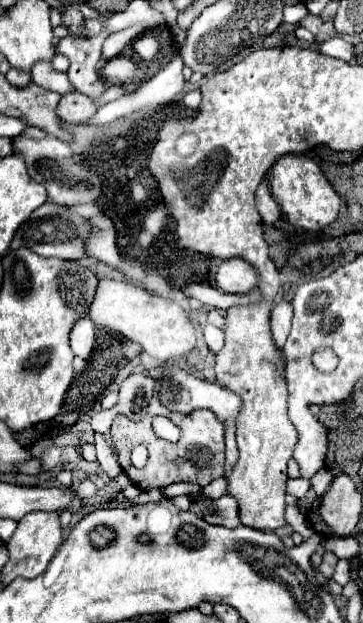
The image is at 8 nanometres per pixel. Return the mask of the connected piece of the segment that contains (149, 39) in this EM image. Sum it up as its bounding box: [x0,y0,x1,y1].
[133,32,160,59]

